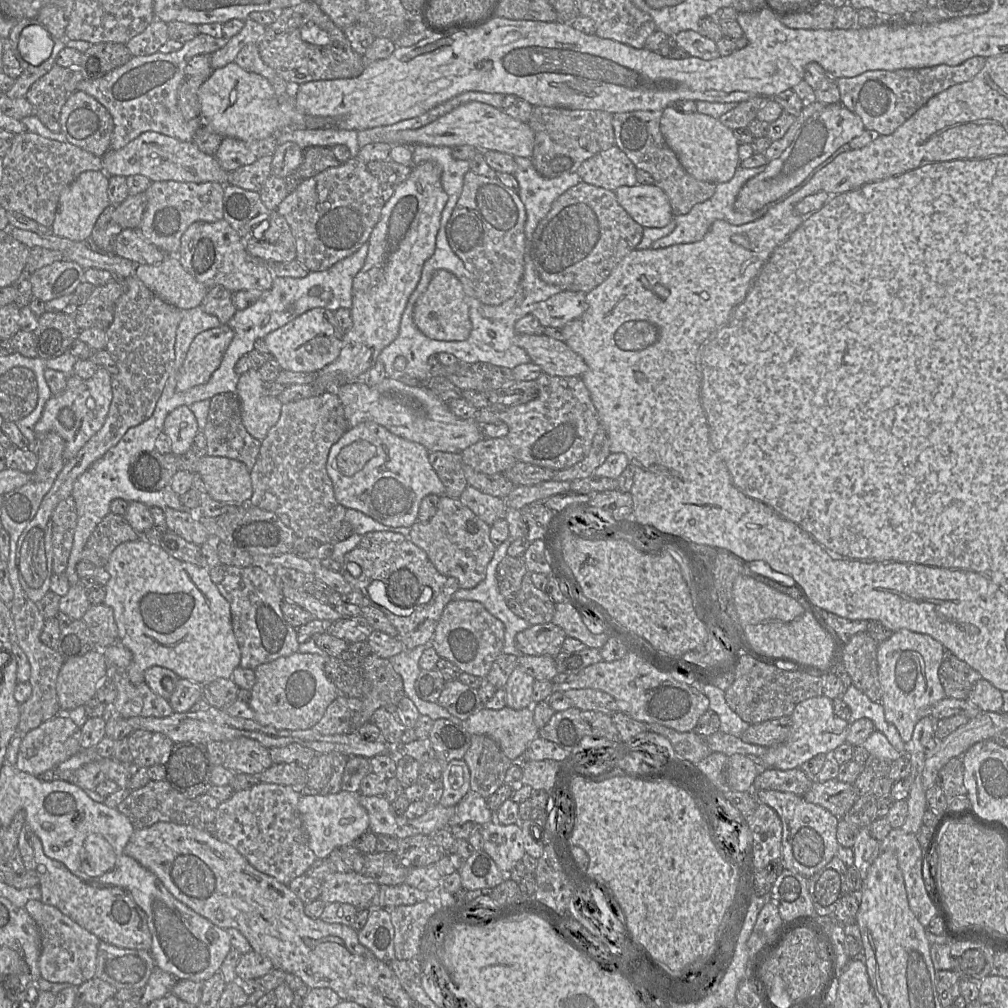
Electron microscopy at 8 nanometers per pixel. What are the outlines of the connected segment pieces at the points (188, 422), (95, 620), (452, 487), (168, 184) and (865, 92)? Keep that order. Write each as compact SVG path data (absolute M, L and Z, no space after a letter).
M185 405L170 412L164 421L163 432L170 438L171 453L177 456L183 455L191 448L198 431L197 419Z
M104 603L91 605L81 619L93 635L95 649L105 649L118 642L118 628L111 607Z
M430 452L429 462L445 487L445 495L459 499L468 485L461 454Z
M158 181L145 191L146 208L137 228L140 235L169 256L178 256L181 238L195 222L213 223L224 217L225 185L218 182Z
M974 56L957 66L942 64L921 69L874 70L852 78L840 78L836 80L840 90L839 104L858 115L865 130L889 135L934 96L956 84L972 80L985 63L986 58Z

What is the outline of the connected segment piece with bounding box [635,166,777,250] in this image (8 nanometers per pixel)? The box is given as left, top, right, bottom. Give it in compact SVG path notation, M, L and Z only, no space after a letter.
M759 166L756 168L738 167L734 176L728 181L721 184L716 184L716 189L711 198L698 203L684 215L674 216L673 220L662 228L644 228L643 236L635 250L646 249L664 249L671 246L693 243L701 240L709 231L711 225L716 220L723 220L732 225L740 226L754 222L763 217L777 202L767 204L760 210L752 213L742 213L735 209L734 203L736 197L743 185L752 177L760 174L765 167Z

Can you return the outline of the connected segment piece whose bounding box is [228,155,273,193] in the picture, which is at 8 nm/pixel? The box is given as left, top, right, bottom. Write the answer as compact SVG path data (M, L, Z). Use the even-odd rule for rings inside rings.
M266 155L256 162L242 166L228 175L228 185L260 192L266 180L272 175L271 165L273 157Z

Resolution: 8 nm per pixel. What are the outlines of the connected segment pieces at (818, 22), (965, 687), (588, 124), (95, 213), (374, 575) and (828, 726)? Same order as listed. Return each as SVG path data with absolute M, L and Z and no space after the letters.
M823 2L810 11L790 16L777 17L782 23L792 29L833 29L837 9Z
M944 648L938 676L946 697L968 700L974 685L982 676L967 663Z
M534 106L528 124L534 132L530 159L536 171L545 178L575 173L584 161L614 146L612 116L599 110Z
M86 171L63 189L53 221L52 234L73 241L88 241L103 210L110 205L108 198L109 176L103 171Z
M375 531L363 535L358 545L344 555L339 573L353 590L360 592L369 604L386 615L397 629L397 637L404 649L431 643L444 608L460 588L455 578L438 572L424 550L402 534L391 531Z
M821 695L797 704L791 714L792 726L787 739L775 747L774 768L790 770L801 765L818 754L831 753L846 742L850 722L837 717L833 711L833 700Z

